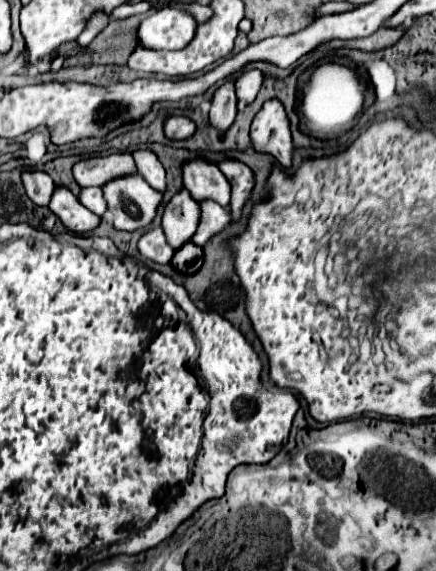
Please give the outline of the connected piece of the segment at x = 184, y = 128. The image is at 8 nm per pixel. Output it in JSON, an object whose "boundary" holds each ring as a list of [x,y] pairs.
{"boundary":[[[171,117],[165,123],[165,135],[173,141],[191,139],[197,133],[197,125],[187,117]]]}

